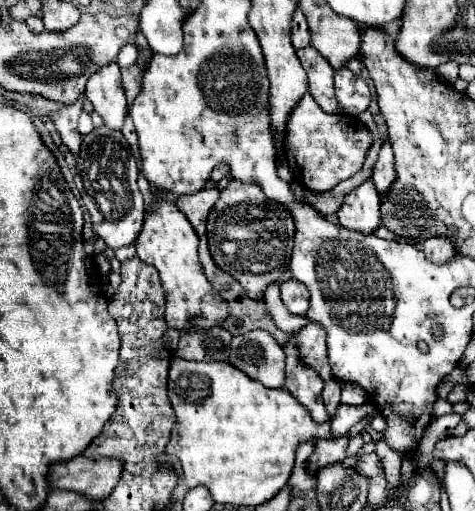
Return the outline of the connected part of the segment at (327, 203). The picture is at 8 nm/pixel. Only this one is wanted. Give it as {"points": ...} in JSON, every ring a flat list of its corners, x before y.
{"points":[[364,111,364,113,360,115,360,121,368,125,368,129,370,129,370,133,372,133,372,137,374,137,372,147,370,147,370,151,368,151,368,157,366,157,364,165,362,165,362,169,360,169,354,177,350,177,350,179,338,183,338,185,336,185,332,191,328,191,328,193,314,193,314,191,310,191,310,189,304,189,306,201,308,201,310,205,314,205,314,209,318,209,322,215,336,213,336,211,340,209,340,205,342,205,342,199,344,199,352,189,356,189,360,183,364,183,368,177,372,177,372,169,374,169,374,163,376,163,376,159,378,159,378,153,380,153,380,147,382,147,382,141,384,141,384,139,380,137,378,125,376,125,376,121,374,121,374,117,372,117,370,111]]}

